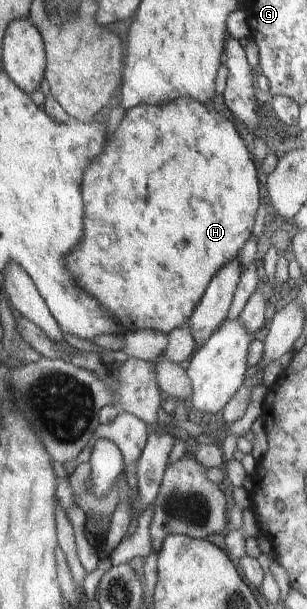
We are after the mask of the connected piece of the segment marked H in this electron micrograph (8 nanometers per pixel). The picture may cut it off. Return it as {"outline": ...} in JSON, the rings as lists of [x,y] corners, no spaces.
{"outline":[[[182,97],[161,105],[138,105],[126,110],[113,138],[104,143],[102,152],[90,162],[82,175],[81,197],[84,205],[82,219],[84,234],[78,246],[74,247],[64,260],[67,273],[70,273],[74,284],[92,300],[95,300],[95,303],[106,309],[106,312],[110,313],[110,316],[119,325],[122,325],[125,333],[152,329],[168,336],[169,332],[183,327],[201,301],[214,275],[226,263],[237,258],[238,253],[252,235],[261,196],[259,196],[257,166],[251,157],[245,140],[235,126],[235,120],[231,120],[225,114],[216,112],[211,107],[191,98]]]}

